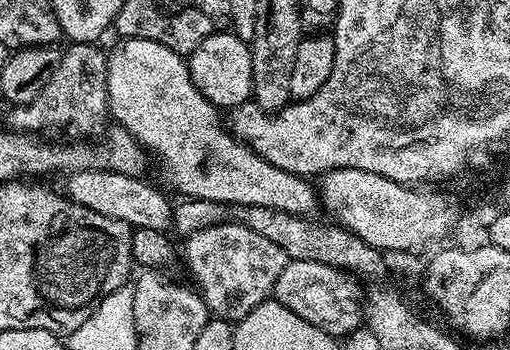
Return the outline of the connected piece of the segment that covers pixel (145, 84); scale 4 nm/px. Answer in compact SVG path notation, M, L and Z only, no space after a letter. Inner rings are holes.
M126 37L117 40L112 53L107 54L106 87L108 88L108 107L111 116L121 128L130 131L133 138L160 157L165 171L169 190L177 189L184 199L198 201L219 201L229 207L234 205L253 205L254 207L278 207L301 215L311 214L312 208L318 205L318 193L311 180L274 167L266 163L255 151L242 141L237 141L231 128L222 122L221 110L198 91L194 79L188 70L188 62L181 54L154 43L154 39Z

